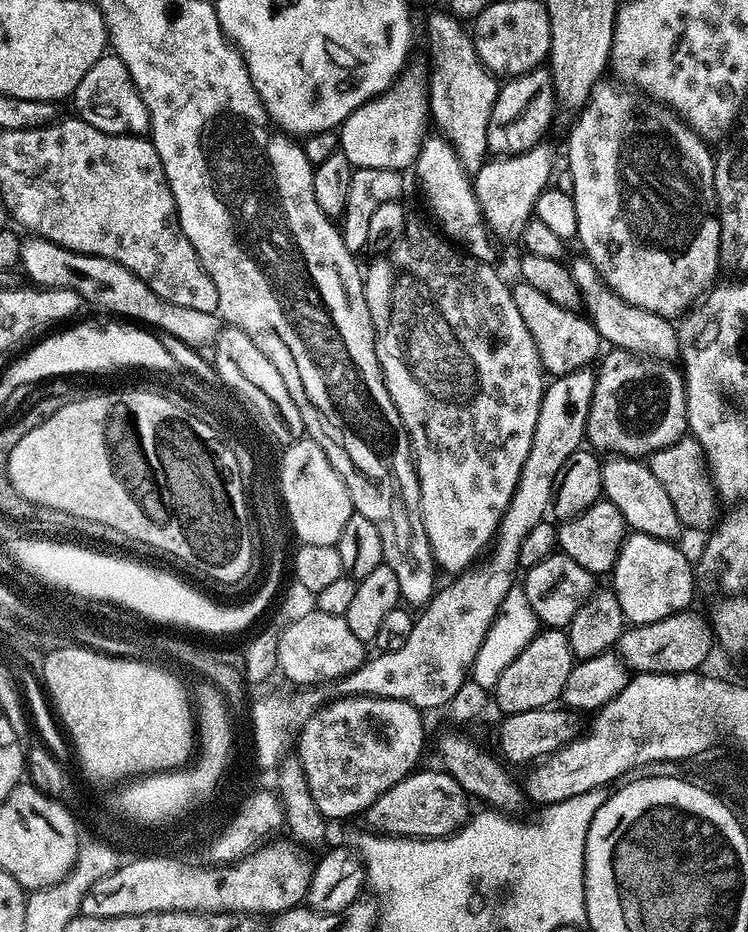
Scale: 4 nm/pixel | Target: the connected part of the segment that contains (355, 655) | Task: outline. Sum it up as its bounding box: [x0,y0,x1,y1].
[275,611,366,686]

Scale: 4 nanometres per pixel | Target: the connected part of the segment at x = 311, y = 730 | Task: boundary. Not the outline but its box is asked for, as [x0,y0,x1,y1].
[298,696,424,821]

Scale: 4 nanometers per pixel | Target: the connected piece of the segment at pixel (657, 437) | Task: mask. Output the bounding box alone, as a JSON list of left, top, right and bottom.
[587,350,688,458]

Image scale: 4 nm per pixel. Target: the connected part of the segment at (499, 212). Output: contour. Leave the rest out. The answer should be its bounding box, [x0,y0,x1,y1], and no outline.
[474,142,552,241]

